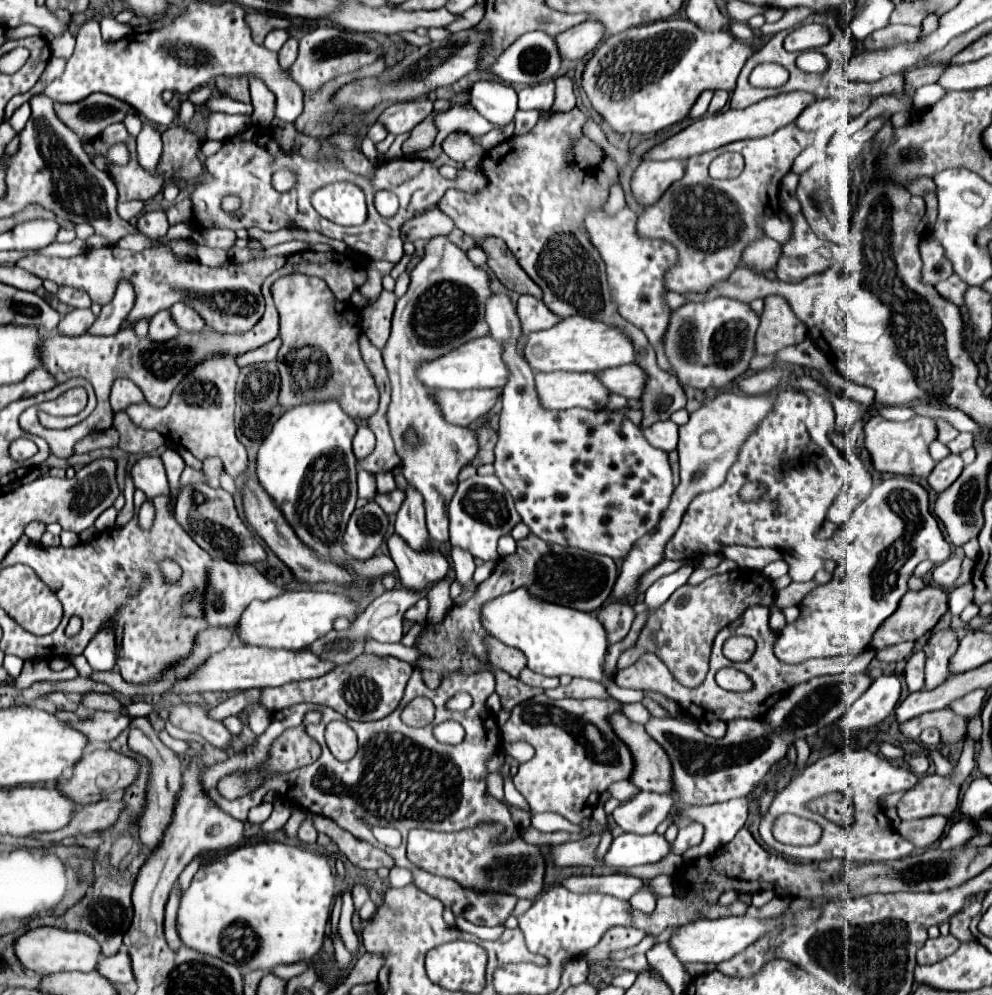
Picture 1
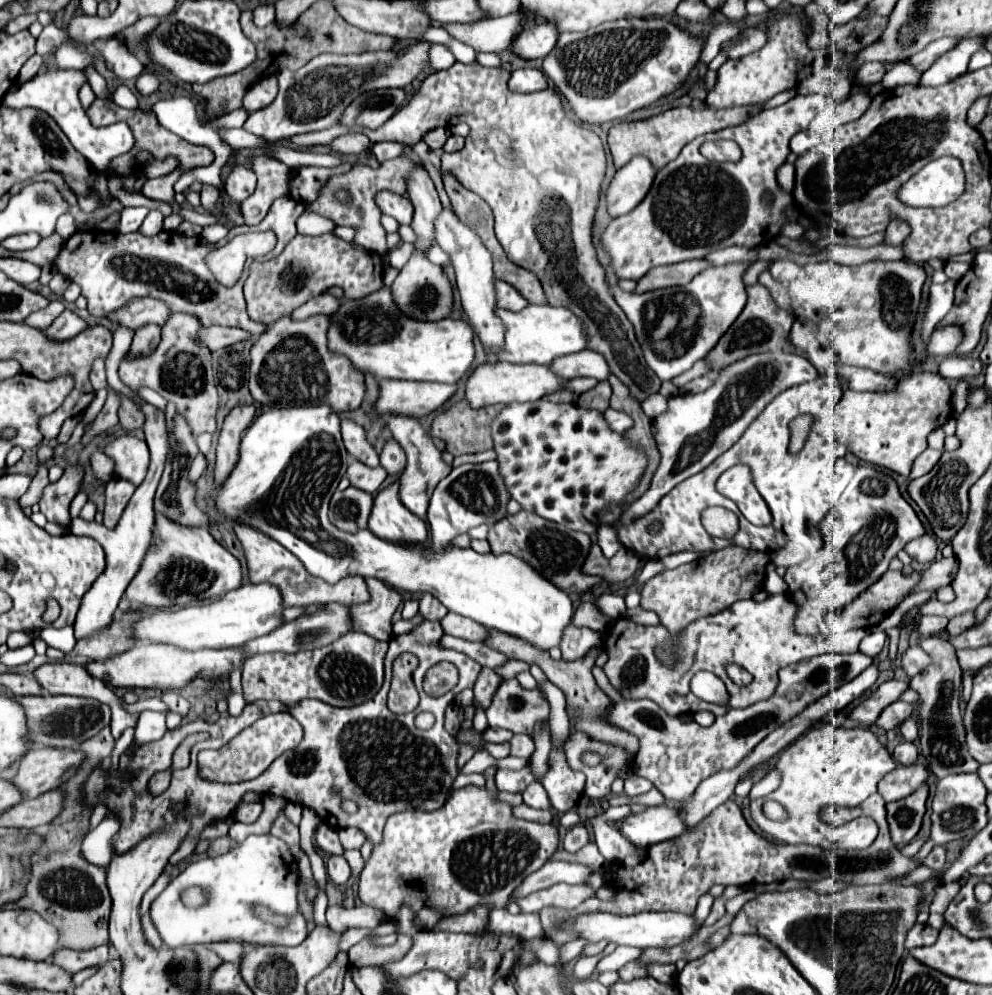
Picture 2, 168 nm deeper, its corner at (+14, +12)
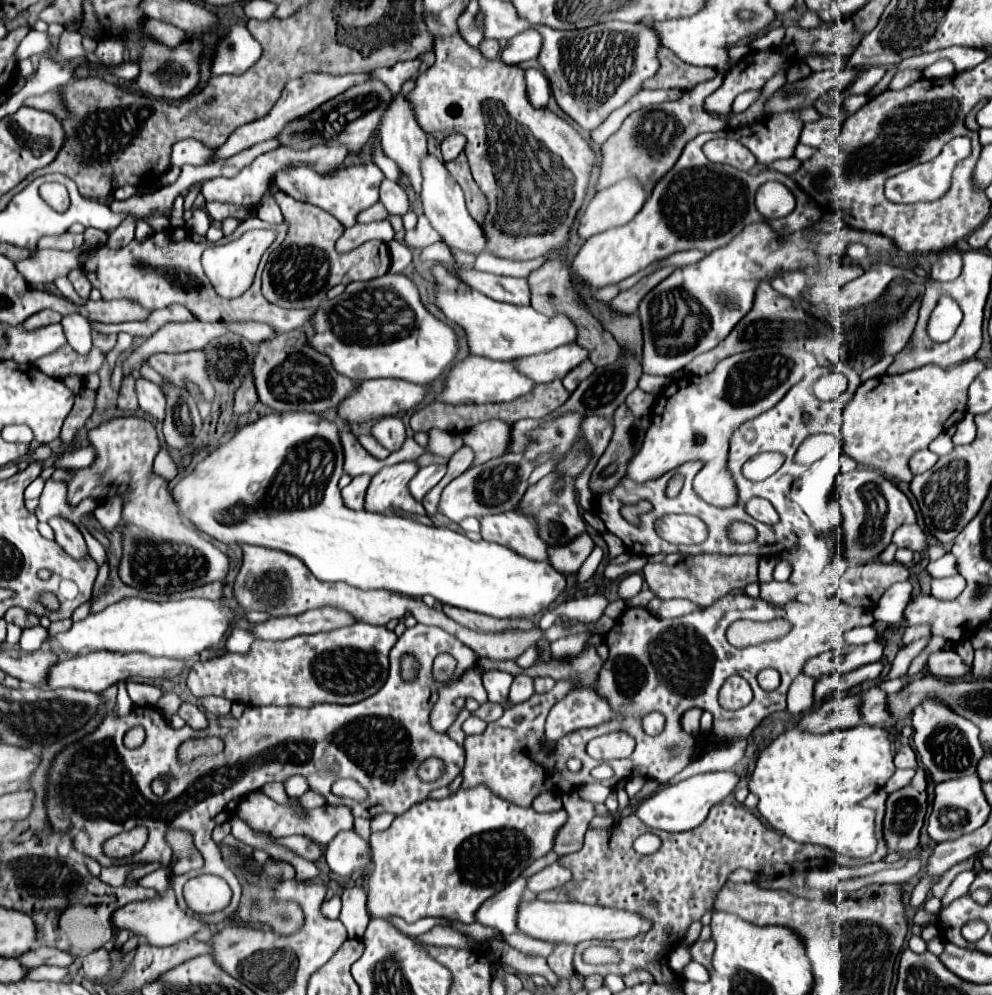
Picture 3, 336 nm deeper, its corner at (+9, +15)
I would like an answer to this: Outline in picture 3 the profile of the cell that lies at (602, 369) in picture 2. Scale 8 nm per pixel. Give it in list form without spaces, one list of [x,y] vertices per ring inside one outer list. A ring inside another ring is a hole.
[[[570,343],[570,345],[560,345],[558,349],[546,353],[518,357],[512,361],[512,365],[532,381],[548,383],[554,381],[556,377],[562,379],[570,369],[574,369],[574,365],[580,365],[584,359],[588,359],[586,349],[578,347],[576,343]]]

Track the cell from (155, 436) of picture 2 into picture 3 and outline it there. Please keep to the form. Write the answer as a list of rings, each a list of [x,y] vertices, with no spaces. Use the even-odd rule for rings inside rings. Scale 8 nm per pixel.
[[[144,377],[136,379],[136,395],[138,395],[138,403],[140,407],[150,413],[154,419],[158,421],[164,421],[164,405],[166,405],[166,399],[160,391],[160,387]]]

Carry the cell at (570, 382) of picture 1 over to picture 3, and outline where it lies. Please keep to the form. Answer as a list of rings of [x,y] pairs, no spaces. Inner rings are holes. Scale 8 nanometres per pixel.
[[[470,355],[458,363],[454,363],[444,379],[442,391],[436,395],[436,401],[448,403],[448,405],[462,405],[462,403],[500,403],[500,401],[512,401],[520,395],[530,393],[534,387],[534,381],[528,377],[522,377],[512,363],[508,361],[492,361],[486,357]]]

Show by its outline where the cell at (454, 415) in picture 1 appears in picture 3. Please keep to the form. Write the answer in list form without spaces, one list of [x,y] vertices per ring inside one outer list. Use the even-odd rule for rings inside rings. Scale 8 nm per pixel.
[[[370,379],[370,381],[360,381],[358,389],[354,389],[346,401],[342,401],[336,407],[336,413],[348,421],[348,423],[362,423],[362,421],[374,421],[380,417],[388,417],[388,415],[396,415],[398,411],[408,411],[414,409],[424,393],[428,391],[428,387],[422,385],[414,385],[408,381],[400,381],[400,379]]]

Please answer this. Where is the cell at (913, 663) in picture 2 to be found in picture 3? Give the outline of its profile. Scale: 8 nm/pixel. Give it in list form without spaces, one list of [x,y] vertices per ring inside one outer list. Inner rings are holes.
[[[940,649],[930,655],[928,659],[928,671],[936,677],[948,677],[948,679],[964,679],[972,673],[972,667],[962,661],[962,657],[956,651]]]

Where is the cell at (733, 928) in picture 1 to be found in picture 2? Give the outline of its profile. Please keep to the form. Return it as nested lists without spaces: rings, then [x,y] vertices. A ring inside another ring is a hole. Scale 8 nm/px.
[[[641,912],[637,916],[613,916],[613,914],[585,914],[579,916],[575,922],[569,924],[571,930],[575,930],[581,938],[587,938],[591,942],[607,940],[627,946],[639,946],[639,948],[673,948],[689,940],[693,934],[699,932],[703,924],[695,920],[693,914],[681,914],[681,912]]]

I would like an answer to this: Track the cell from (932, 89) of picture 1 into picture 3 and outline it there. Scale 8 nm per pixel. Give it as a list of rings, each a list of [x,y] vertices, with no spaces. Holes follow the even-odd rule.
[[[942,59],[942,61],[926,67],[922,73],[924,73],[926,79],[938,79],[938,77],[950,77],[950,75],[954,75],[956,69],[954,69],[954,65],[948,59]]]

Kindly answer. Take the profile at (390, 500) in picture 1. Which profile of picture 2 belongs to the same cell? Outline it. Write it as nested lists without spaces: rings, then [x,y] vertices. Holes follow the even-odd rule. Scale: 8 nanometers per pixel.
[[[351,460],[349,468],[347,468],[347,476],[351,480],[351,486],[355,486],[359,490],[365,490],[369,494],[375,494],[377,488],[383,486],[383,482],[387,478],[387,472],[381,466],[369,468],[369,466],[365,466],[357,460]]]

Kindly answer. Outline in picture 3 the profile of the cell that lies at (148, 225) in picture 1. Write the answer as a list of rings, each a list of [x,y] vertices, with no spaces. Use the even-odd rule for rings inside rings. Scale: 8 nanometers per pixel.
[[[124,221],[122,225],[118,225],[118,229],[114,229],[114,231],[108,235],[106,245],[114,247],[114,249],[120,249],[120,247],[128,245],[128,243],[134,239],[134,229],[136,229],[136,223],[134,223],[134,221]]]

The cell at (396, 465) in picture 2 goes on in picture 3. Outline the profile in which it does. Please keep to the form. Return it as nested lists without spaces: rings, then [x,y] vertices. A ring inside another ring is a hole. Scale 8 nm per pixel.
[[[382,417],[372,425],[372,437],[388,451],[398,451],[406,439],[406,429],[398,417]]]

